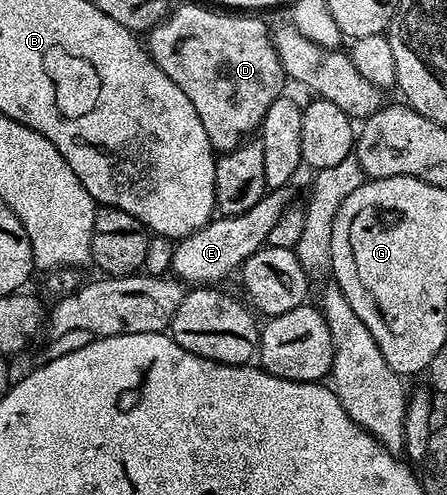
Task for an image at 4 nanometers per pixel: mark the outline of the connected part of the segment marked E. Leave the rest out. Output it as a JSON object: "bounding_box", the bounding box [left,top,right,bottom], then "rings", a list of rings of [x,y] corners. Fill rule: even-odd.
{"bounding_box":[170,187,292,286],"rings":[[[290,187],[273,188],[267,191],[257,202],[257,206],[245,210],[245,214],[219,216],[212,219],[204,228],[198,228],[193,234],[182,237],[174,245],[170,271],[178,279],[191,286],[213,286],[226,278],[231,271],[242,269],[244,262],[251,255],[264,247],[269,230],[273,230],[277,218],[292,203]]]}

